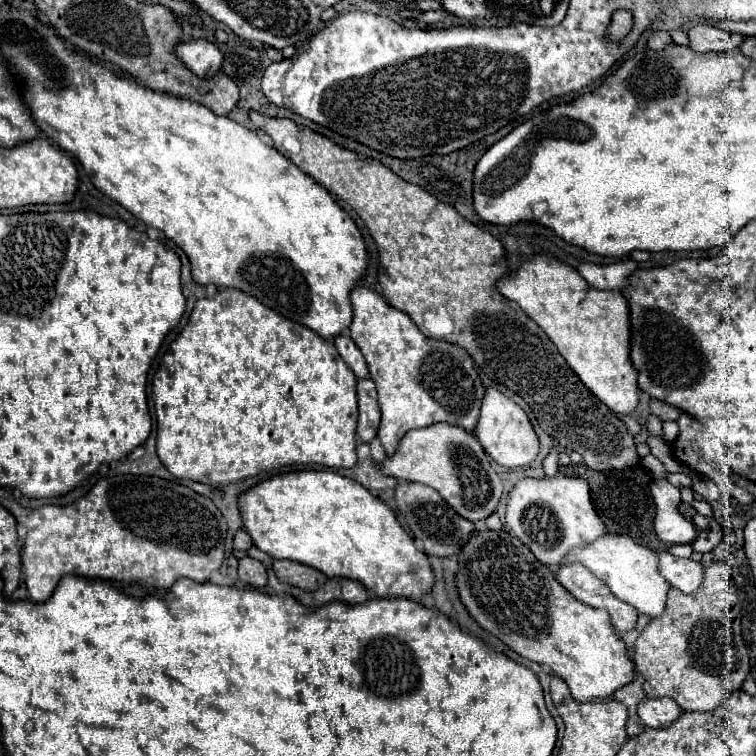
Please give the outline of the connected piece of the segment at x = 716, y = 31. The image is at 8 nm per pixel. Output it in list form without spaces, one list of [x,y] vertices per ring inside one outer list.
[[[697,24],[691,30],[687,30],[687,36],[689,36],[689,48],[697,54],[727,52],[737,48],[739,42],[743,40],[741,34],[733,34],[711,24]]]

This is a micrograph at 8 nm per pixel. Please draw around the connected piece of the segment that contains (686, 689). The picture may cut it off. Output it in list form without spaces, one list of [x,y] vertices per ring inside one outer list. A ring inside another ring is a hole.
[[[711,562],[705,568],[703,586],[695,594],[683,594],[681,590],[671,588],[667,594],[665,612],[659,618],[651,618],[651,622],[643,628],[633,646],[633,666],[635,672],[645,678],[643,690],[649,698],[669,696],[673,698],[683,712],[687,710],[715,710],[731,690],[741,688],[745,676],[749,674],[749,648],[741,640],[741,624],[737,614],[741,612],[741,598],[737,586],[731,580],[729,566],[725,562]]]

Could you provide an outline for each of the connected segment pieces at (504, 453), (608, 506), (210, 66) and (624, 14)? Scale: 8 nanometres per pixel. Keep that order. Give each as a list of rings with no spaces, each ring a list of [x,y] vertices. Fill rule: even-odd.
[[[487,388],[487,392],[485,392],[481,412],[479,412],[479,420],[475,426],[475,436],[485,446],[485,452],[497,464],[507,466],[507,468],[527,466],[537,458],[537,452],[539,452],[537,434],[533,430],[527,414],[523,412],[523,408],[517,406],[511,398],[507,398],[505,394],[501,394],[495,388]]]
[[[569,464],[559,466],[559,472],[565,476],[581,476],[591,486],[591,498],[597,514],[603,518],[607,532],[611,534],[627,534],[635,542],[651,548],[651,550],[667,550],[669,544],[663,544],[653,530],[653,498],[649,496],[651,476],[643,466],[627,468],[627,470],[609,470],[609,472],[593,472],[585,464]]]
[[[209,40],[181,42],[181,46],[175,48],[175,54],[191,72],[195,72],[201,78],[211,78],[215,72],[219,72],[223,62],[221,50],[215,42]]]
[[[617,10],[617,12],[613,14],[613,22],[611,22],[611,28],[609,28],[607,36],[609,36],[611,40],[621,40],[621,38],[631,30],[631,24],[633,24],[631,14],[629,14],[627,10]]]

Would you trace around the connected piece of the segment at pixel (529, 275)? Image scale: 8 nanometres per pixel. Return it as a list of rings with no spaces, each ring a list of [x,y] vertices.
[[[539,254],[521,258],[521,266],[497,280],[497,290],[517,302],[521,310],[535,320],[555,342],[559,354],[575,370],[579,380],[617,414],[631,414],[637,406],[637,370],[629,360],[629,312],[627,300],[619,290],[597,290],[589,286],[573,266]]]

